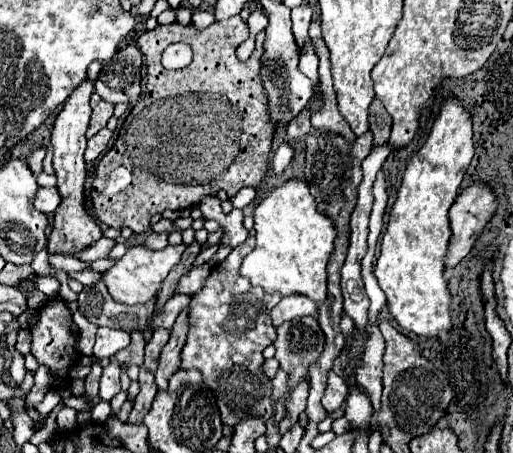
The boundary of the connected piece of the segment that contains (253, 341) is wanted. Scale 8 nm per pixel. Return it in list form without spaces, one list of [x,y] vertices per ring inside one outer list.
[[[249,236],[213,268],[205,286],[193,296],[189,306],[189,334],[181,350],[181,370],[197,368],[203,374],[203,382],[217,396],[221,420],[229,428],[235,428],[245,418],[263,418],[267,422],[273,414],[273,384],[263,372],[263,350],[277,338],[277,328],[269,312],[281,298],[269,296],[241,278],[241,262],[253,248],[255,236]]]

